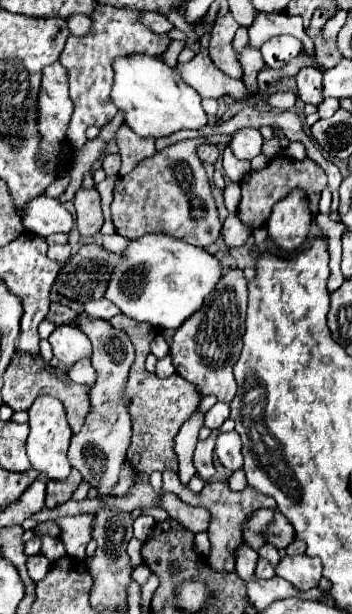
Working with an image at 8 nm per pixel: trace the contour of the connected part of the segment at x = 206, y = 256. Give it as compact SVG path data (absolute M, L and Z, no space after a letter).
M144 235L132 241L124 251L124 255L126 261L116 265L104 297L116 303L124 315L136 321L152 323L156 329L178 329L190 315L194 315L204 305L204 299L216 289L216 283L220 281L220 275L224 271L220 261L214 255L210 255L206 249L188 245L168 235Z

